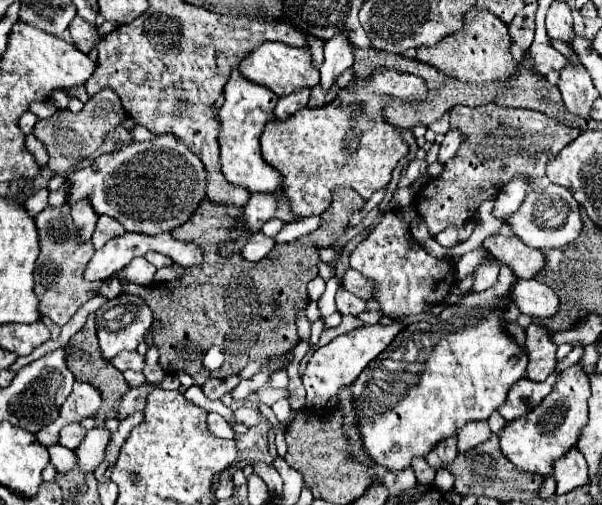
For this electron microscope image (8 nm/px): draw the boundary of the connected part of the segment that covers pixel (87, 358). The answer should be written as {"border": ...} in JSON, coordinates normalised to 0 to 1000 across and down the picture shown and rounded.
{"border":[[[146,626],[146,638],[140,642],[136,653],[130,653],[116,677],[110,681],[110,717],[113,717],[113,733],[123,741],[123,725],[136,725],[136,756],[146,756],[153,764],[159,764],[169,780],[169,788],[176,792],[176,816],[163,816],[159,820],[159,836],[163,844],[173,840],[173,832],[179,828],[189,828],[193,824],[193,808],[196,808],[196,796],[199,788],[206,784],[206,776],[213,772],[213,760],[203,745],[203,737],[189,725],[183,725],[183,717],[169,713],[166,709],[166,689],[163,689],[163,669],[159,669],[159,646],[156,646],[156,626]]]}

